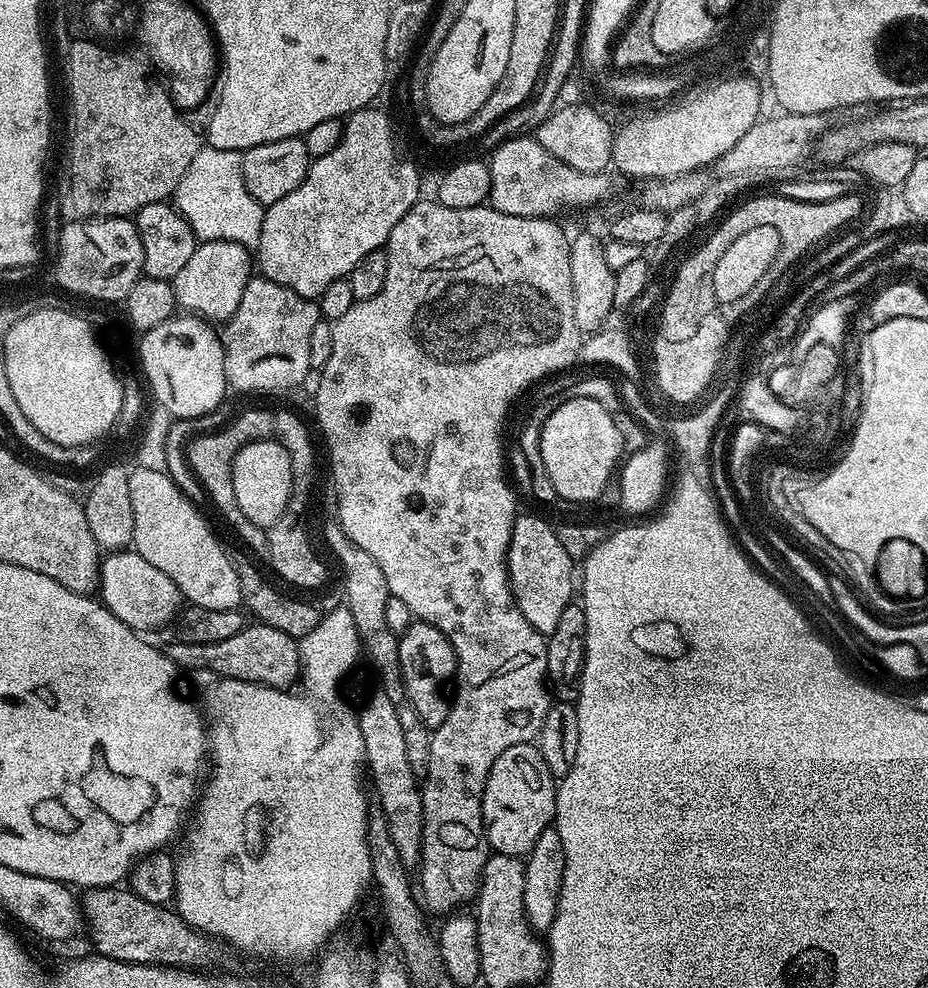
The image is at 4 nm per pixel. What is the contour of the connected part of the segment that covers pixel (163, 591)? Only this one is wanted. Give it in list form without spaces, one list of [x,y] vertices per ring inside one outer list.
[[[135,550],[110,552],[103,557],[100,566],[98,596],[103,604],[105,604],[119,620],[126,622],[126,626],[130,626],[132,631],[141,634],[152,634],[148,632],[156,632],[159,628],[166,627],[171,620],[173,623],[182,608],[182,597],[178,586],[174,586],[174,582],[170,582],[170,578],[166,578],[166,574],[162,574],[162,570],[157,570],[156,567],[150,566],[150,562],[146,562],[146,558],[139,556]]]

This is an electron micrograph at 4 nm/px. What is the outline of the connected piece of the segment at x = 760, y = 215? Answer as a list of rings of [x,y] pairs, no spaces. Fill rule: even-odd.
[[[752,196],[745,204],[740,204],[732,213],[728,212],[722,222],[720,232],[712,237],[700,252],[693,256],[692,260],[687,260],[681,269],[675,270],[672,285],[667,285],[664,303],[660,309],[658,317],[659,335],[669,340],[677,340],[678,338],[689,337],[693,333],[693,329],[700,323],[701,317],[705,312],[710,312],[710,308],[716,303],[714,298],[714,266],[718,266],[718,261],[722,258],[722,253],[729,248],[731,244],[742,234],[746,234],[746,230],[754,230],[754,226],[770,226],[776,224],[777,228],[783,231],[786,241],[786,249],[784,259],[792,260],[796,256],[799,248],[806,248],[812,241],[828,238],[833,235],[836,224],[851,225],[858,216],[861,215],[860,200],[856,196],[836,196],[833,200],[816,200],[811,204],[808,200],[791,200],[788,196]]]

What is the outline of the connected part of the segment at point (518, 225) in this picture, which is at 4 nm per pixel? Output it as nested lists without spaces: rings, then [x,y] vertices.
[[[421,198],[417,200],[413,208],[406,210],[406,215],[398,221],[398,226],[394,226],[394,230],[390,230],[390,238],[386,245],[386,251],[388,253],[386,286],[382,286],[382,290],[378,290],[378,294],[374,294],[374,298],[358,300],[354,306],[350,306],[350,310],[346,310],[346,314],[342,314],[342,318],[335,320],[332,325],[333,350],[324,367],[319,369],[318,372],[320,381],[316,384],[316,420],[320,423],[320,428],[324,431],[325,438],[328,439],[328,460],[332,463],[332,484],[336,487],[337,517],[335,516],[335,519],[338,521],[340,529],[344,531],[359,548],[366,550],[366,554],[370,554],[370,558],[374,558],[374,562],[378,562],[378,567],[382,569],[382,574],[386,574],[386,586],[388,587],[390,595],[394,598],[402,598],[402,602],[406,602],[406,606],[410,606],[413,617],[415,617],[419,623],[429,624],[438,630],[442,630],[442,634],[446,634],[446,638],[454,646],[454,654],[456,655],[454,699],[449,703],[446,722],[442,722],[442,726],[438,726],[431,733],[432,741],[430,742],[430,750],[428,751],[428,771],[422,780],[422,795],[420,797],[420,801],[424,807],[424,837],[422,838],[422,850],[420,851],[420,862],[418,865],[418,873],[420,872],[420,880],[418,876],[418,892],[429,913],[440,912],[439,914],[451,914],[463,909],[465,906],[471,905],[473,901],[475,901],[480,890],[480,876],[484,873],[484,867],[490,855],[488,839],[484,833],[484,819],[482,818],[482,794],[486,790],[486,778],[490,778],[490,766],[494,766],[495,760],[497,760],[504,751],[510,750],[510,746],[527,744],[535,741],[537,737],[539,737],[540,731],[542,730],[542,722],[546,722],[546,714],[548,713],[550,703],[550,688],[546,683],[548,678],[548,663],[546,662],[546,654],[548,653],[547,639],[538,630],[534,630],[534,626],[530,626],[530,622],[526,622],[522,610],[518,610],[516,599],[512,593],[512,587],[508,581],[508,547],[510,546],[510,538],[514,530],[514,522],[518,515],[518,509],[516,509],[516,496],[512,493],[512,488],[508,485],[507,478],[504,477],[503,436],[504,419],[507,418],[508,411],[512,408],[512,403],[514,403],[531,384],[536,384],[539,380],[544,380],[547,376],[552,376],[555,372],[560,372],[563,368],[570,367],[572,363],[576,364],[578,360],[578,357],[574,355],[574,348],[568,346],[568,336],[570,336],[568,332],[570,332],[572,326],[578,326],[578,322],[574,318],[574,286],[570,278],[570,236],[569,233],[564,233],[554,221],[555,219],[542,216],[502,214],[491,206],[454,210],[454,206],[442,206],[440,201],[435,198],[429,198],[429,200],[427,200],[427,198]]]

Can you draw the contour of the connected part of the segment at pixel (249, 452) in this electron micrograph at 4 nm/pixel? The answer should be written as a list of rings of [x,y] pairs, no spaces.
[[[273,440],[242,445],[233,480],[238,507],[254,525],[269,529],[284,519],[291,500],[292,476],[290,454],[282,445]]]

